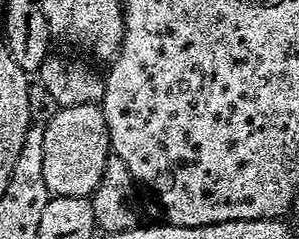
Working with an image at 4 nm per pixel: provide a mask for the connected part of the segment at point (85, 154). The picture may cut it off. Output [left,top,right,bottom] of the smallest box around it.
[41,103,111,198]

